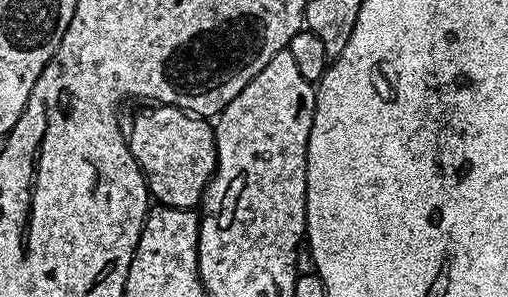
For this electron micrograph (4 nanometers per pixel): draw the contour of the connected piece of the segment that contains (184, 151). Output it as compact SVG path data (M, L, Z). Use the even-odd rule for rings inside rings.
M157 105L150 113L141 113L127 129L129 150L145 174L145 184L154 202L197 209L205 188L217 169L217 134L204 117L178 109L175 105Z

